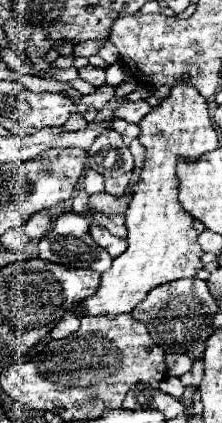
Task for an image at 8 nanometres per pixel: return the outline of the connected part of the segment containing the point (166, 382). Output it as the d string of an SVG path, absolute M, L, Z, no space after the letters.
M167 377L167 379L163 379L163 383L159 385L159 389L165 391L165 393L169 393L169 395L173 395L173 397L177 397L177 399L185 391L185 387L183 387L183 383L181 383L179 377Z

